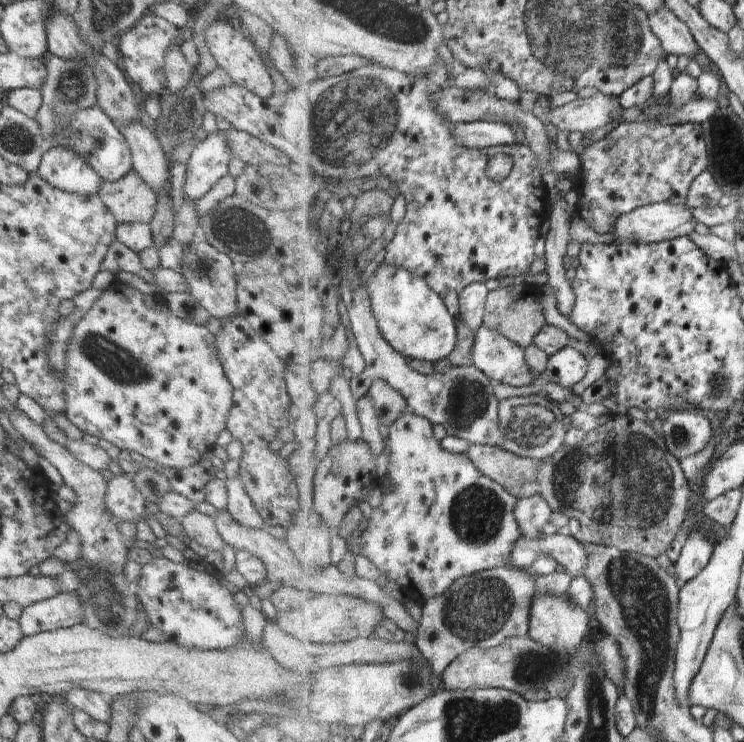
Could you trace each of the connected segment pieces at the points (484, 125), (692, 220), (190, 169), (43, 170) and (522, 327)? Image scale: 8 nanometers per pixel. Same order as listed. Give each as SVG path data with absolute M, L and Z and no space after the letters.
M459 122L453 126L453 135L462 146L472 150L518 143L514 127L506 122Z
M656 203L637 208L617 222L621 241L628 243L644 239L645 243L661 243L691 234L699 220L686 204Z
M223 132L208 134L206 139L198 141L191 158L186 163L186 180L184 180L184 198L194 203L209 192L221 178L227 176L227 167L233 158Z
M48 147L37 174L54 189L71 194L97 194L103 179L70 147Z
M521 283L509 287L499 287L489 294L485 314L485 325L492 330L505 334L510 340L528 348L535 343L536 337L549 324L541 305L543 286Z

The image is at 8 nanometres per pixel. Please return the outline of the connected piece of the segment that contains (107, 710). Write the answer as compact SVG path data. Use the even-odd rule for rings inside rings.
M73 689L62 697L67 704L72 705L75 709L82 710L94 720L108 725L111 722L113 714L110 707L109 699L93 691L83 689Z

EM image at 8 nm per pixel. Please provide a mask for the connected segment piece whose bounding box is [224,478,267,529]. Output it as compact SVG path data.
M226 478L224 482L228 494L225 510L230 514L230 517L241 526L250 529L265 529L267 526L243 490L240 478Z

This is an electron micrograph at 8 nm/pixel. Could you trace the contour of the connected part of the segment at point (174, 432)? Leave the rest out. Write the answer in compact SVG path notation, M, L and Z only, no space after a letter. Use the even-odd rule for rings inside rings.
M129 285L124 290L107 288L101 292L94 305L86 315L73 327L71 339L68 341L65 369L65 399L68 420L84 434L94 435L96 438L106 440L116 445L121 450L135 451L141 456L172 469L186 469L196 464L203 455L211 451L219 434L227 428L227 418L233 403L233 386L228 380L225 371L219 362L215 348L215 336L205 327L196 325L178 318L169 310L167 302L162 296L148 296L140 294Z

